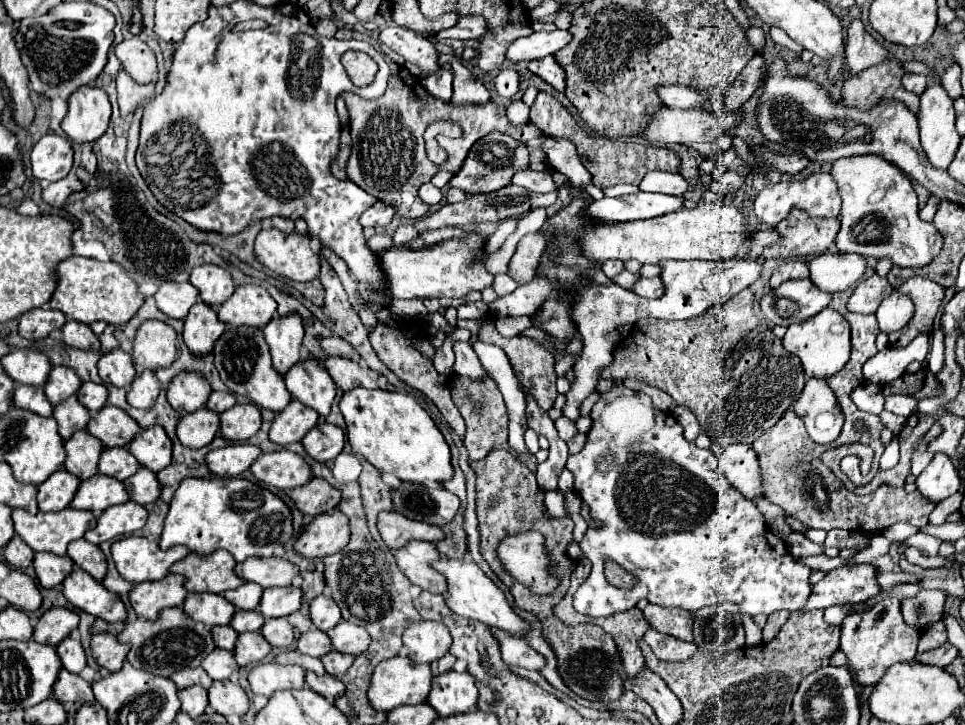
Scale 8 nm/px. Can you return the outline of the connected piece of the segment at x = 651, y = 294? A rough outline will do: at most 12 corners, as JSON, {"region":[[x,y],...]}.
{"region":[[639,278],[633,286],[643,298],[661,298],[661,278]]}

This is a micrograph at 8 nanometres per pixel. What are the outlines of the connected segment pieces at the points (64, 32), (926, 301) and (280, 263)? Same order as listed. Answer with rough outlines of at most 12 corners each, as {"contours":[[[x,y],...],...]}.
{"contours":[[[61,2],[21,20],[31,90],[67,100],[93,84],[113,14]],[[915,276],[901,292],[915,302],[911,322],[889,334],[889,343],[905,347],[933,330],[943,286]],[[267,228],[255,258],[275,276],[309,282],[319,256],[307,234]]]}

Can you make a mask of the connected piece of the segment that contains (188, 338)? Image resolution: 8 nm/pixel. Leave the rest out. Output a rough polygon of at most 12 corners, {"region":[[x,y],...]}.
{"region":[[197,302],[185,318],[183,340],[193,356],[213,352],[225,324]]}

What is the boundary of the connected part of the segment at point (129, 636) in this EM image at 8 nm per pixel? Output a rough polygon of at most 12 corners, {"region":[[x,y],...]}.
{"region":[[181,608],[137,618],[117,636],[155,676],[197,668],[211,632]]}

